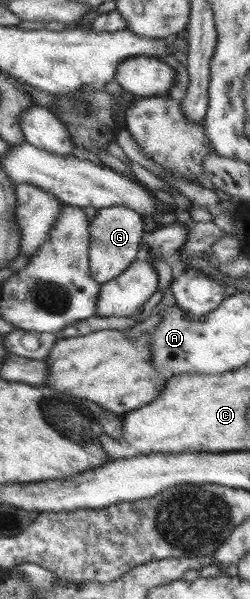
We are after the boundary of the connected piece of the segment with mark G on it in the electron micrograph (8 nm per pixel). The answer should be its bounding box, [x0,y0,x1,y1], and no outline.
[89,205,144,284]

